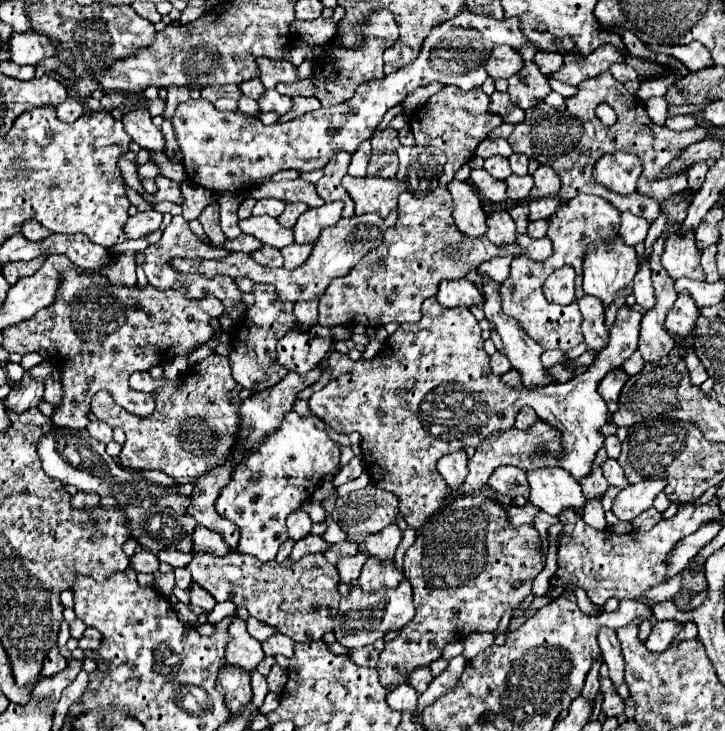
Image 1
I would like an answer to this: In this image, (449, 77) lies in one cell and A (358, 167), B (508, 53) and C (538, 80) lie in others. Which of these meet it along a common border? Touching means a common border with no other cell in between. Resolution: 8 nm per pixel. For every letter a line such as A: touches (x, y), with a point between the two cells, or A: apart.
A: touches (360, 144)
B: touches (492, 50)
C: touches (528, 45)

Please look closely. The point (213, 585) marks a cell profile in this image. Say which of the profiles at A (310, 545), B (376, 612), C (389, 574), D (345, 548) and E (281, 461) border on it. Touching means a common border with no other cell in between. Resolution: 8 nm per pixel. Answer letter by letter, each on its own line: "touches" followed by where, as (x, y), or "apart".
A: touches (304, 555)
B: touches (336, 614)
C: apart
D: touches (327, 560)
E: touches (253, 555)

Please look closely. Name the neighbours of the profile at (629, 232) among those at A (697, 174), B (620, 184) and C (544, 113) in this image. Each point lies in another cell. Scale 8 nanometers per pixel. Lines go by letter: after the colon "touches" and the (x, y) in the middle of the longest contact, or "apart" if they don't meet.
A: apart
B: apart
C: touches (637, 215)

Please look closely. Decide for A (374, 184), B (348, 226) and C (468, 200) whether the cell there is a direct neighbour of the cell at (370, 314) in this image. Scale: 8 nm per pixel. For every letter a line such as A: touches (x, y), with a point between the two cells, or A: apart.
A: touches (397, 199)
B: touches (362, 256)
C: touches (454, 220)

